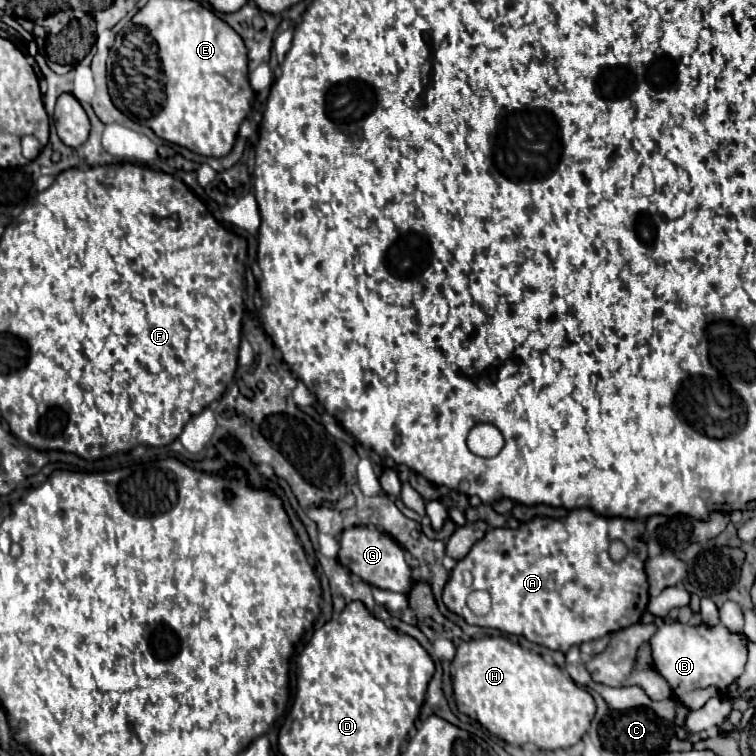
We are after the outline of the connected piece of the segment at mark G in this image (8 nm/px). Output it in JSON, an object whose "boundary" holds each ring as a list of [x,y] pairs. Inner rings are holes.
{"boundary":[[[357,526],[351,530],[345,530],[339,536],[339,562],[349,568],[355,576],[365,580],[371,586],[377,586],[381,590],[391,590],[391,592],[401,592],[407,594],[411,592],[411,566],[405,560],[403,548],[385,532],[373,528],[373,526]]]}

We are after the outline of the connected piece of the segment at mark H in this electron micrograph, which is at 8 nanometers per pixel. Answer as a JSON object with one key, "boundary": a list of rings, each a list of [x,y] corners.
{"boundary":[[[503,636],[467,640],[457,646],[451,662],[455,668],[453,692],[459,712],[481,722],[491,734],[503,738],[513,746],[535,746],[541,750],[557,750],[577,744],[589,728],[595,716],[595,700],[589,692],[579,688],[557,664],[545,662],[539,654],[533,654],[519,644],[509,642]]]}

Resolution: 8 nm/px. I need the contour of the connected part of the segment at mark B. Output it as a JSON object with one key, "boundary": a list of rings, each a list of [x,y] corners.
{"boundary":[[[681,622],[659,624],[649,640],[655,670],[669,682],[673,698],[691,710],[701,708],[709,698],[725,694],[727,686],[741,676],[747,662],[747,644],[743,636],[729,632],[723,624],[707,628],[705,624],[689,626]]]}

